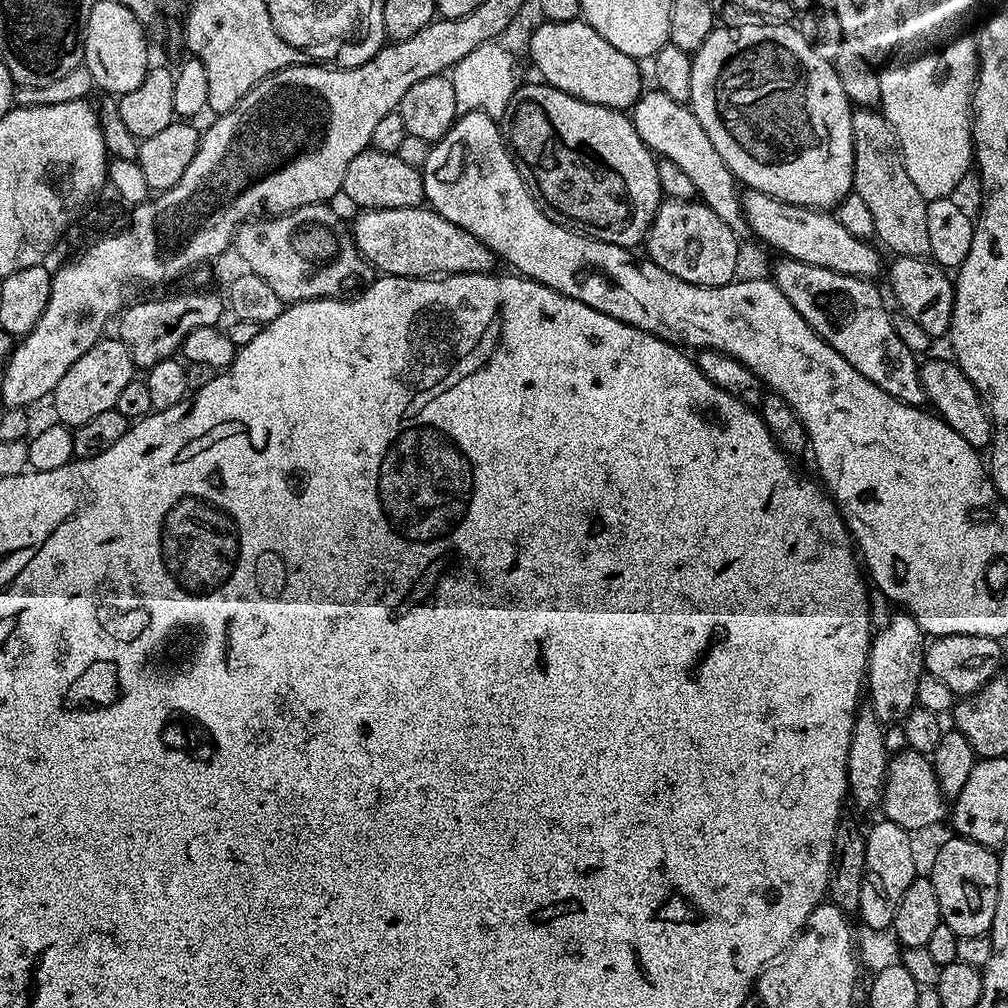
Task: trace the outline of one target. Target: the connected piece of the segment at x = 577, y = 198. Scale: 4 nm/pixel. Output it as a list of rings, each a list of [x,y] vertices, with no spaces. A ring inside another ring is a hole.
[[[543,82],[536,84],[521,83],[509,100],[508,108],[504,112],[502,131],[505,141],[512,153],[512,159],[516,161],[516,168],[522,174],[522,178],[528,184],[528,190],[532,193],[541,210],[550,218],[550,222],[558,222],[558,226],[569,228],[575,232],[581,232],[602,242],[610,242],[614,246],[635,249],[636,243],[643,241],[648,234],[648,228],[652,225],[652,219],[656,216],[662,203],[662,193],[658,182],[658,170],[656,169],[657,157],[638,138],[638,130],[632,125],[631,119],[621,109],[598,106],[590,102],[582,102],[562,90],[552,88]]]

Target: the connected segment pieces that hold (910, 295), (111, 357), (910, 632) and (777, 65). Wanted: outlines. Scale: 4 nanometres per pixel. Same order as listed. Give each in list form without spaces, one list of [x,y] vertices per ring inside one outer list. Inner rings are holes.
[[[898,256],[891,261],[893,264],[887,265],[888,284],[892,287],[892,296],[896,299],[896,308],[904,313],[906,318],[910,318],[913,322],[918,322],[926,334],[933,338],[944,338],[948,335],[948,327],[952,324],[952,311],[954,310],[954,280],[945,269],[931,259],[922,256]]]
[[[102,338],[90,346],[90,350],[86,350],[86,354],[82,354],[82,358],[78,358],[78,362],[74,362],[66,374],[62,374],[62,382],[58,382],[52,391],[50,403],[56,411],[55,419],[71,429],[90,422],[90,418],[95,418],[105,410],[115,408],[120,391],[137,375],[138,369],[130,358],[130,350],[122,346],[119,338],[108,339]]]
[[[903,610],[897,611],[894,615],[892,615],[892,617],[890,618],[890,622],[888,622],[885,627],[877,631],[875,635],[873,635],[872,645],[870,646],[870,650],[868,651],[868,671],[866,673],[866,696],[871,703],[872,709],[874,710],[874,714],[876,715],[876,717],[878,717],[878,719],[880,719],[881,722],[883,722],[885,726],[892,726],[892,724],[899,725],[906,718],[906,714],[910,714],[910,710],[914,707],[917,707],[916,695],[918,694],[918,678],[922,678],[924,675],[926,675],[924,671],[925,647],[926,637],[924,635],[923,630],[920,629],[920,627],[918,626],[918,622],[915,620],[915,618],[912,617],[910,613]]]
[[[744,22],[737,28],[713,28],[711,34],[702,42],[700,49],[692,56],[690,70],[690,107],[692,113],[702,122],[702,130],[714,142],[714,150],[722,157],[722,162],[737,178],[745,189],[761,191],[762,194],[772,195],[774,199],[786,203],[797,204],[800,207],[817,208],[821,210],[835,209],[837,204],[846,199],[853,191],[854,178],[854,130],[852,129],[852,114],[854,105],[846,98],[846,90],[842,90],[842,82],[838,82],[835,63],[822,54],[814,54],[814,46],[802,38],[799,27],[788,22]]]

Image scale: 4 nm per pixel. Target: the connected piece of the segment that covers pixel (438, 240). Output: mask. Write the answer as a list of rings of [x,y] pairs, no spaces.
[[[431,207],[377,208],[359,213],[356,224],[351,225],[352,236],[358,250],[367,258],[377,273],[386,276],[415,276],[439,278],[457,272],[493,271],[492,251],[474,234],[446,222],[446,218],[433,212]]]

